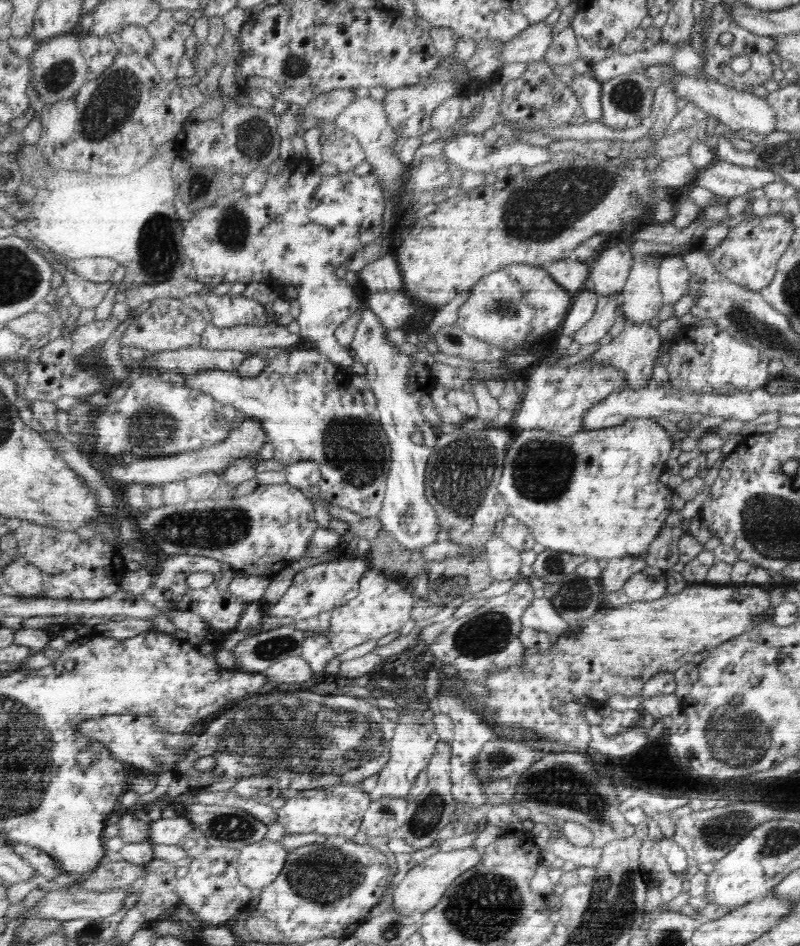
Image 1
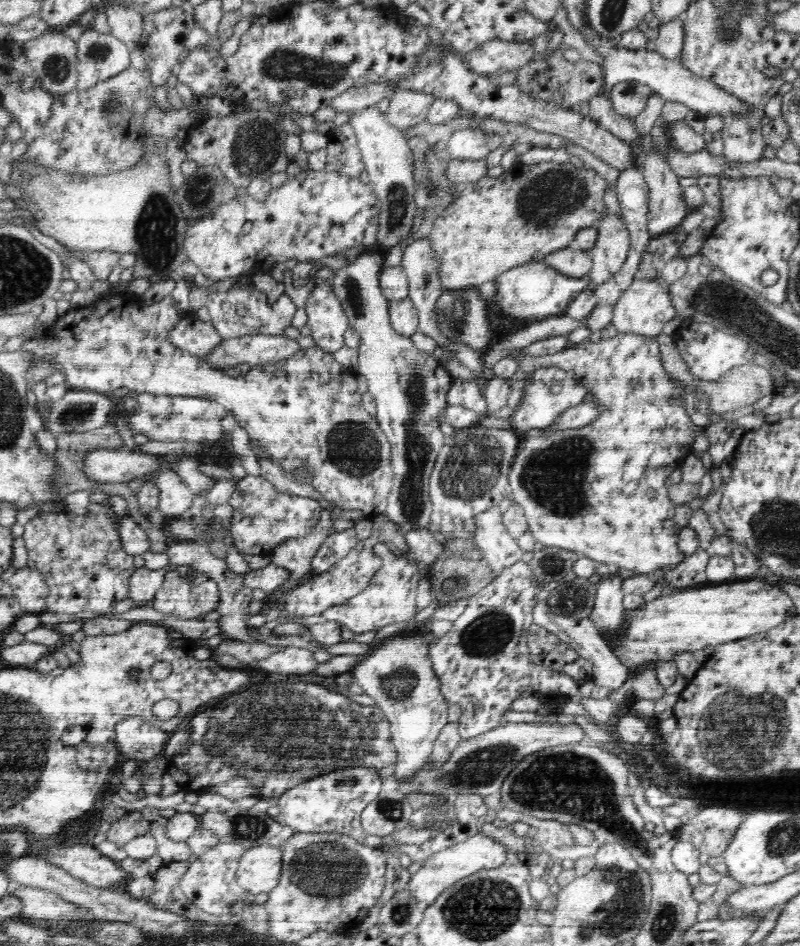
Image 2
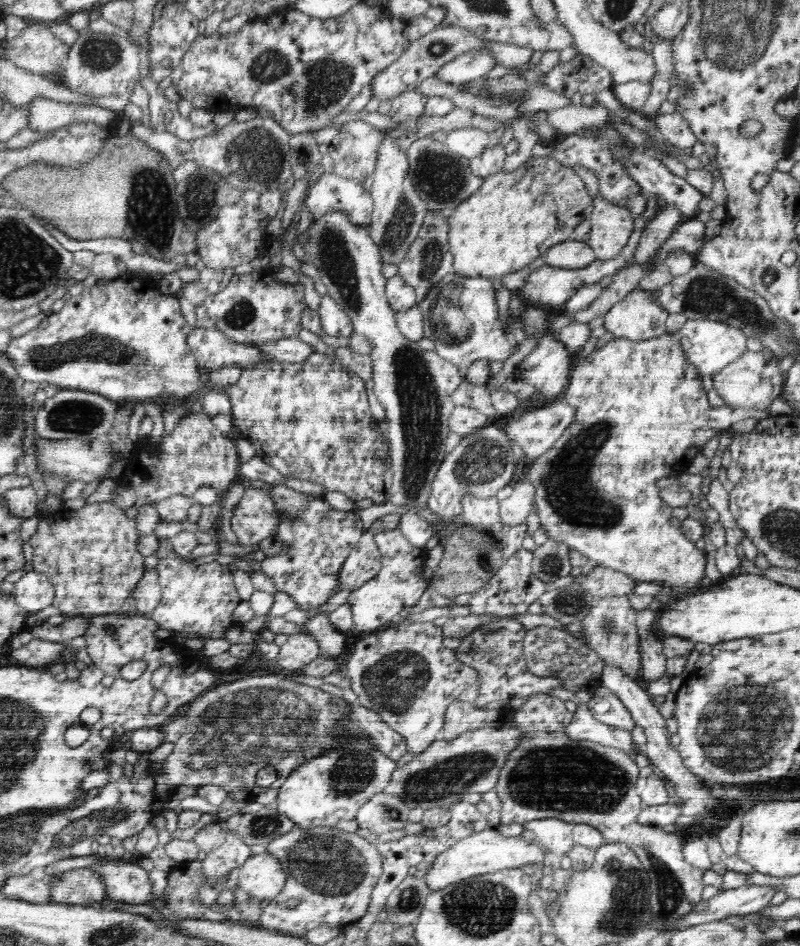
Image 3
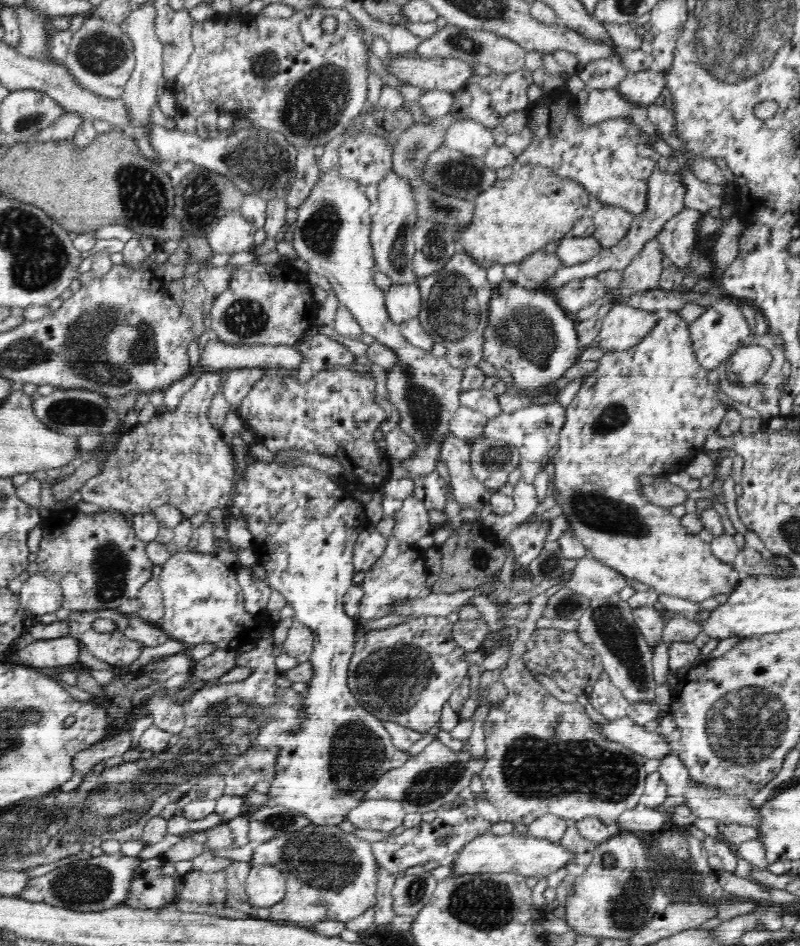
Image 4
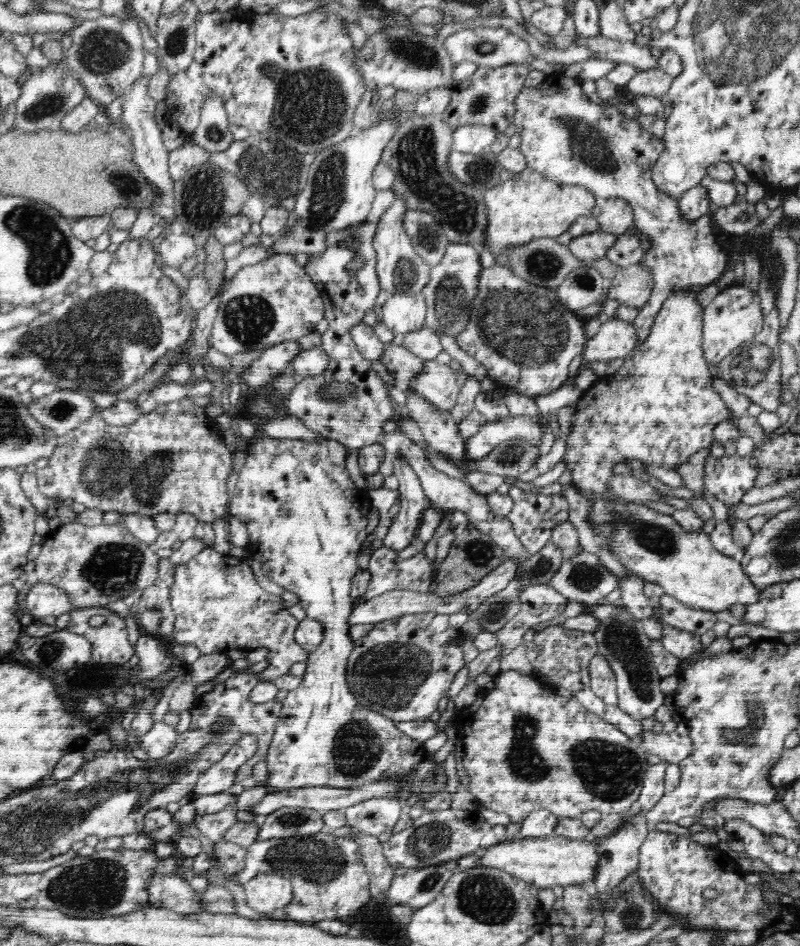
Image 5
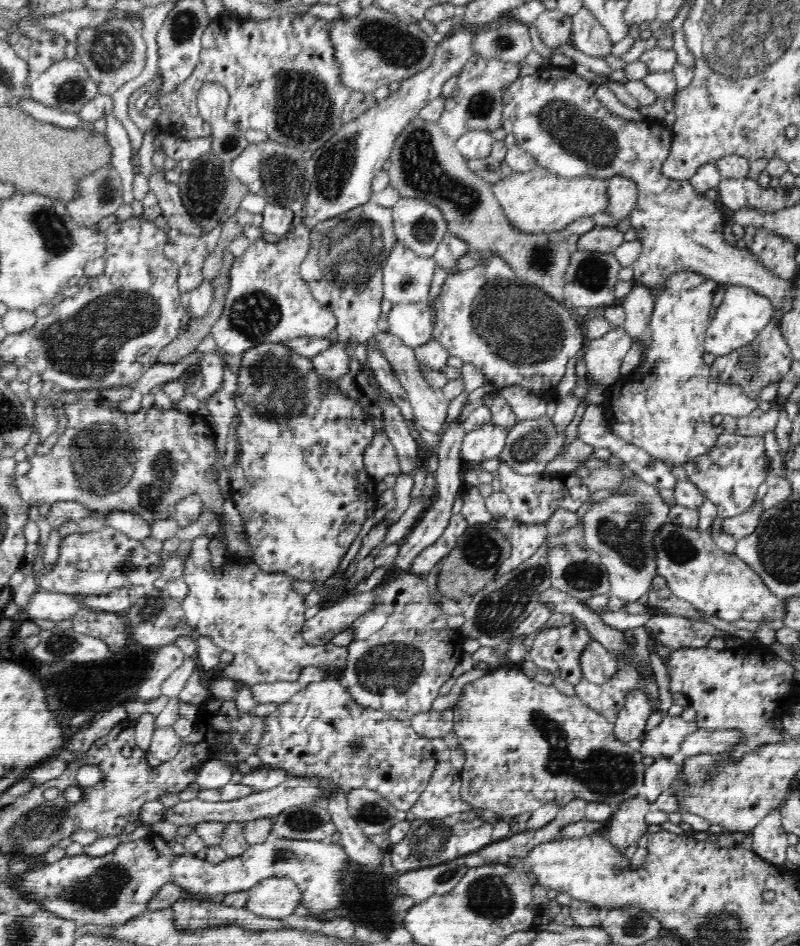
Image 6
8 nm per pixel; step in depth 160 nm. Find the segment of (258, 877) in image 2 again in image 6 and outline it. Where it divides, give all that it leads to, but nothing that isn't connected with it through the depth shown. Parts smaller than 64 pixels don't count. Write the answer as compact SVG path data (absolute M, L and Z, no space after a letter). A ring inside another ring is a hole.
M268 877L247 890L245 907L258 916L284 918L308 898L290 877Z

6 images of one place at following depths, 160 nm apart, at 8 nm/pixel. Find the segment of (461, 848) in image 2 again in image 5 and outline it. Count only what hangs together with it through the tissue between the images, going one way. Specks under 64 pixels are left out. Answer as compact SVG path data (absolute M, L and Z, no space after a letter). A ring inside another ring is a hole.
M550 836L542 838L512 839L485 848L480 857L482 867L497 868L540 889L554 886L585 885L592 883L599 854L597 840L574 840Z

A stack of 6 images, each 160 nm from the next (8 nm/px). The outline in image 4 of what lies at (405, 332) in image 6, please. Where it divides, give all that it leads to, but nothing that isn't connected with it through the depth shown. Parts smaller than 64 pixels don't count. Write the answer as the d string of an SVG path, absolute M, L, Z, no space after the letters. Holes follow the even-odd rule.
M391 284L385 292L385 305L390 319L401 322L418 317L421 312L421 292L418 284Z

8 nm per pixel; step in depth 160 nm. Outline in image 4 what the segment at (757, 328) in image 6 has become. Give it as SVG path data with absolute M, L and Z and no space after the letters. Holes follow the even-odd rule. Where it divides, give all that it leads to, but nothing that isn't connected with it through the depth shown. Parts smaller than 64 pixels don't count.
M722 296L705 312L689 325L691 347L697 361L708 372L718 368L724 360L732 356L738 348L749 342L750 329L740 308L740 300L736 297Z

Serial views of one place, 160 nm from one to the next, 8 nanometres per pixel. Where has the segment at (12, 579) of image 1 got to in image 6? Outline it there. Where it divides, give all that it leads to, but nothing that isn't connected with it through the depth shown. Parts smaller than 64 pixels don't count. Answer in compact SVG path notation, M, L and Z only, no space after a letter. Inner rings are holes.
M39 590L32 594L25 610L29 620L40 619L58 622L69 620L83 608L80 599L71 594Z

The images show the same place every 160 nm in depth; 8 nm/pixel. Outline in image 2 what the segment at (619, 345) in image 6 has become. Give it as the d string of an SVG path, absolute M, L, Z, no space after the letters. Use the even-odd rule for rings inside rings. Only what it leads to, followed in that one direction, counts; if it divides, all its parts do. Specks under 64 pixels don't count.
M657 279L634 280L630 286L622 292L614 312L612 322L618 333L634 333L637 335L656 337L662 333L662 327L666 322L677 316L676 309L670 300L670 294L661 286Z

